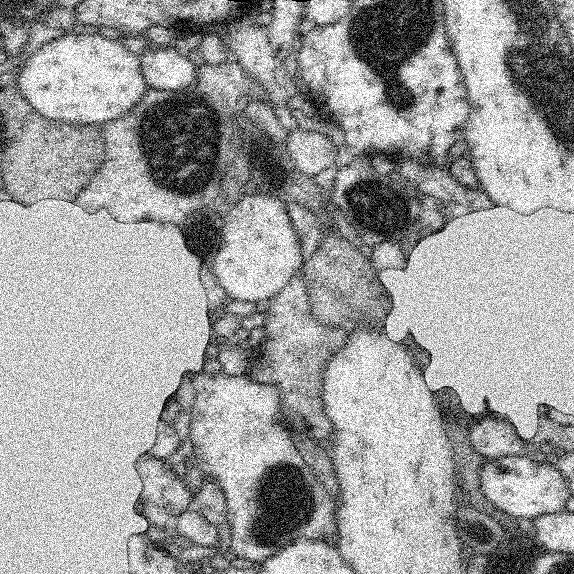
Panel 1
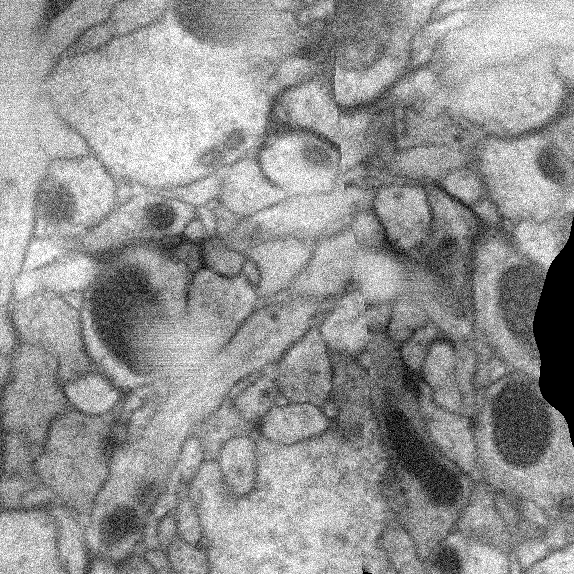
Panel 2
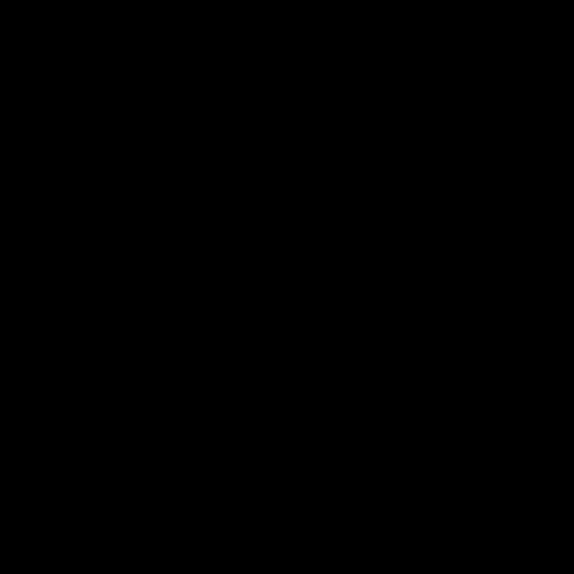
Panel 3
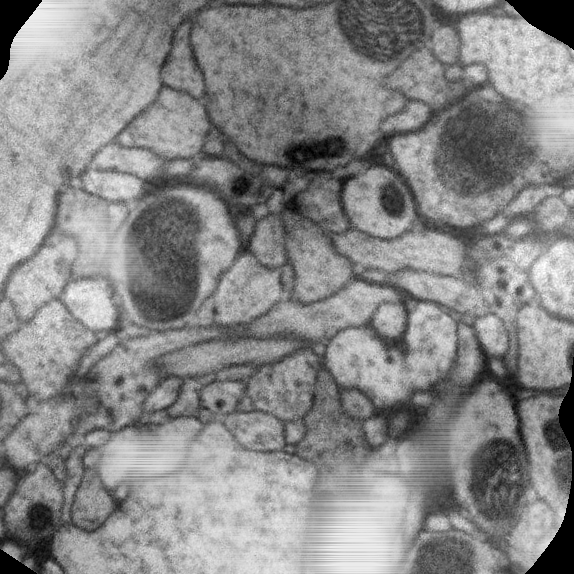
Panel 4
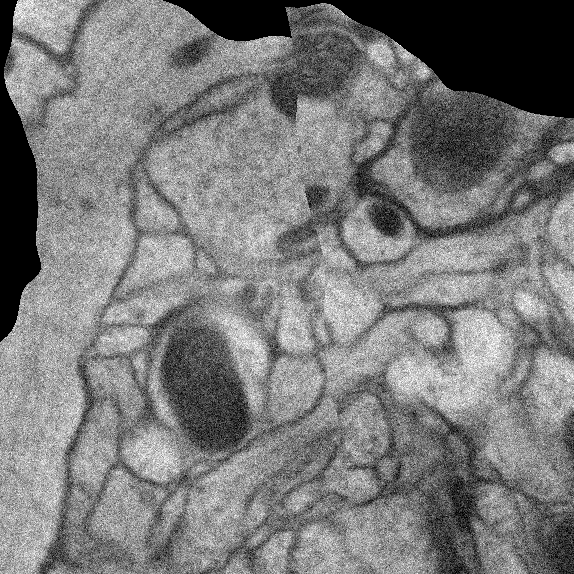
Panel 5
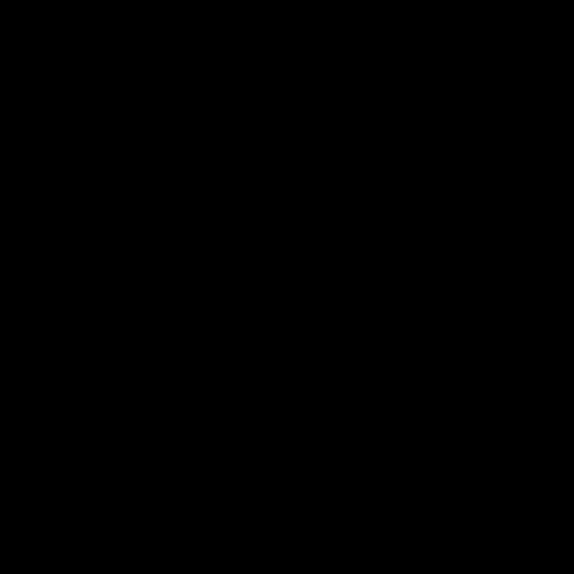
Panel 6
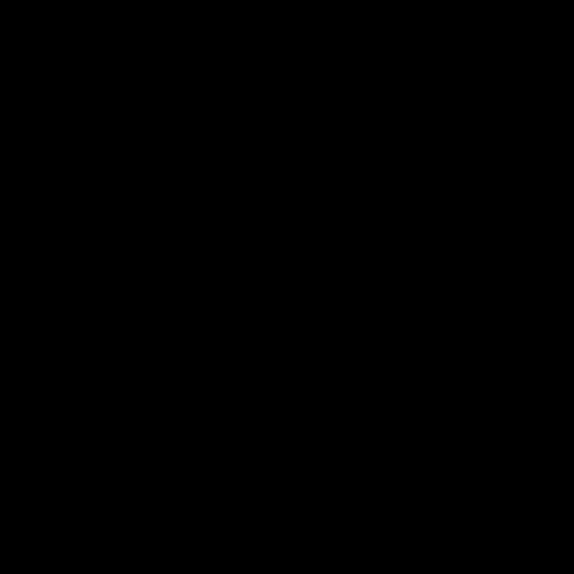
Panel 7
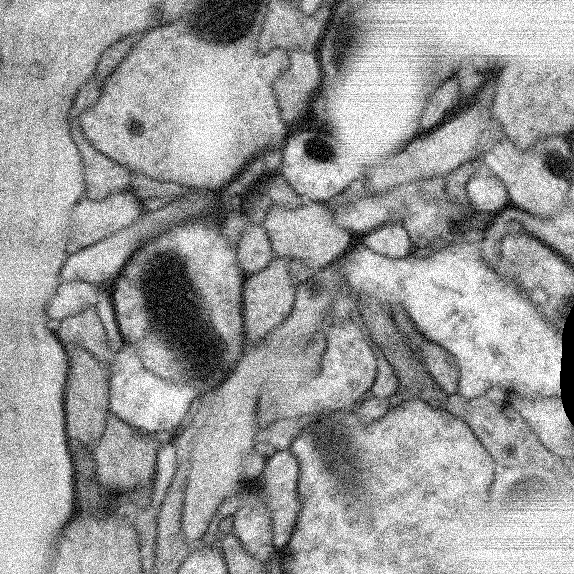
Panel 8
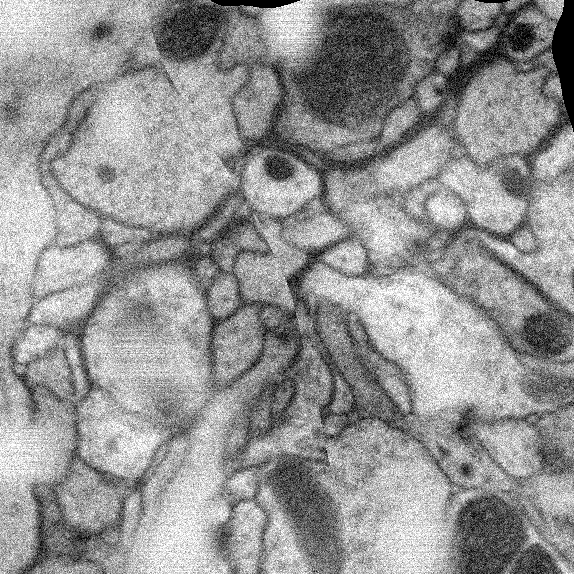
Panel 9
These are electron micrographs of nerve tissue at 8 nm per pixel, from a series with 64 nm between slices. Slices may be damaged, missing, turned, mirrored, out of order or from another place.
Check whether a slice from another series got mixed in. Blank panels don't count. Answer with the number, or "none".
1

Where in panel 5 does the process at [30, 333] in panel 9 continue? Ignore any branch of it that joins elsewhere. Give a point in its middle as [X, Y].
[120, 342]

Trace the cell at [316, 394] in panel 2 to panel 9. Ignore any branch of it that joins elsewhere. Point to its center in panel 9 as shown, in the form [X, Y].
[305, 429]

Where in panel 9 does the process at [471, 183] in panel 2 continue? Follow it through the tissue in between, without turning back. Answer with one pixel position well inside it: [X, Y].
[447, 212]

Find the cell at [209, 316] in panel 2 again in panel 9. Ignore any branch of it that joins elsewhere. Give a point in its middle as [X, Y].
[239, 342]

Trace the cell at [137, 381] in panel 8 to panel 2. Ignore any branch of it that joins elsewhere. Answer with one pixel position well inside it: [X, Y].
[94, 396]

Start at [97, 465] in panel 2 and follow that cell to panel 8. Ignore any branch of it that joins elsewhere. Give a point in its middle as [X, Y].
[126, 460]

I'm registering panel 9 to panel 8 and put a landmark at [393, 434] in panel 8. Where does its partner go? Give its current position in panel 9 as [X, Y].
[349, 452]

